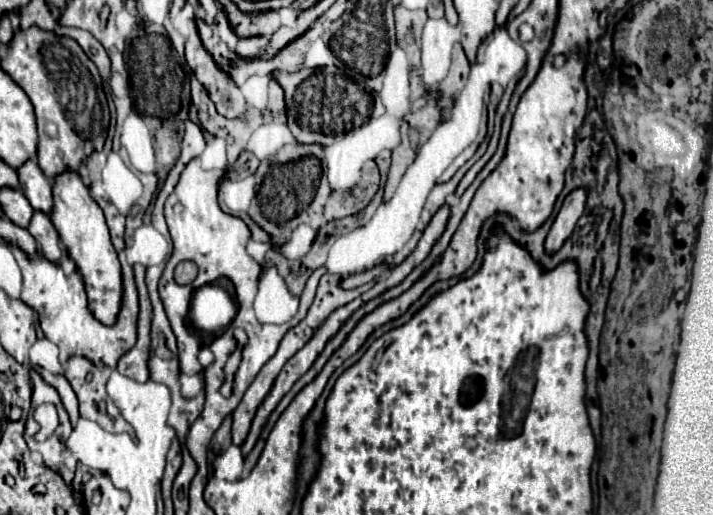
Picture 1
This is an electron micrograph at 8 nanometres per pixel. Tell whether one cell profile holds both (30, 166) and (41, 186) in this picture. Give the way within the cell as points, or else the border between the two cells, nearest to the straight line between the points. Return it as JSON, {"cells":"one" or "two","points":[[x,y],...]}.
{"cells":"one","points":[[38,176]]}

